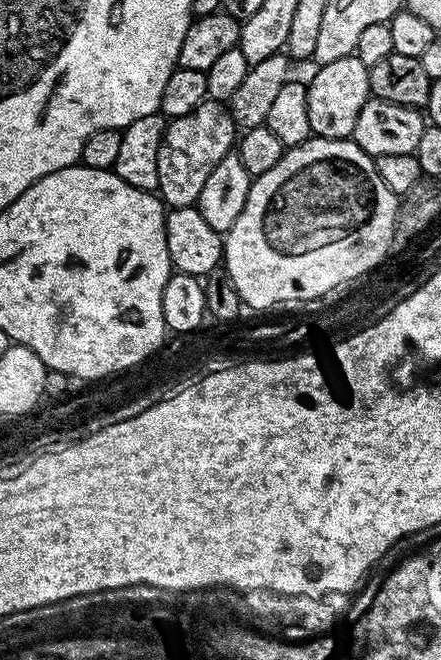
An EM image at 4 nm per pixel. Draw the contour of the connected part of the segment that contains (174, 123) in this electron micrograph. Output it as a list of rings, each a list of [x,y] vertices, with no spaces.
[[[203,100],[190,114],[182,114],[182,118],[172,120],[164,129],[164,141],[158,150],[158,195],[169,209],[193,207],[202,194],[202,186],[206,186],[206,178],[210,178],[210,170],[226,158],[228,152],[233,151],[238,140],[238,127],[231,116],[227,103],[218,100]]]

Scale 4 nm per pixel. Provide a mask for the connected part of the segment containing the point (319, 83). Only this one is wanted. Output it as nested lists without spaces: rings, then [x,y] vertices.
[[[355,54],[343,56],[329,64],[319,65],[315,69],[312,80],[307,81],[308,101],[306,110],[310,110],[310,130],[312,136],[321,136],[327,140],[347,140],[354,130],[354,122],[358,122],[358,114],[362,114],[362,106],[369,100],[368,90],[368,68]]]

